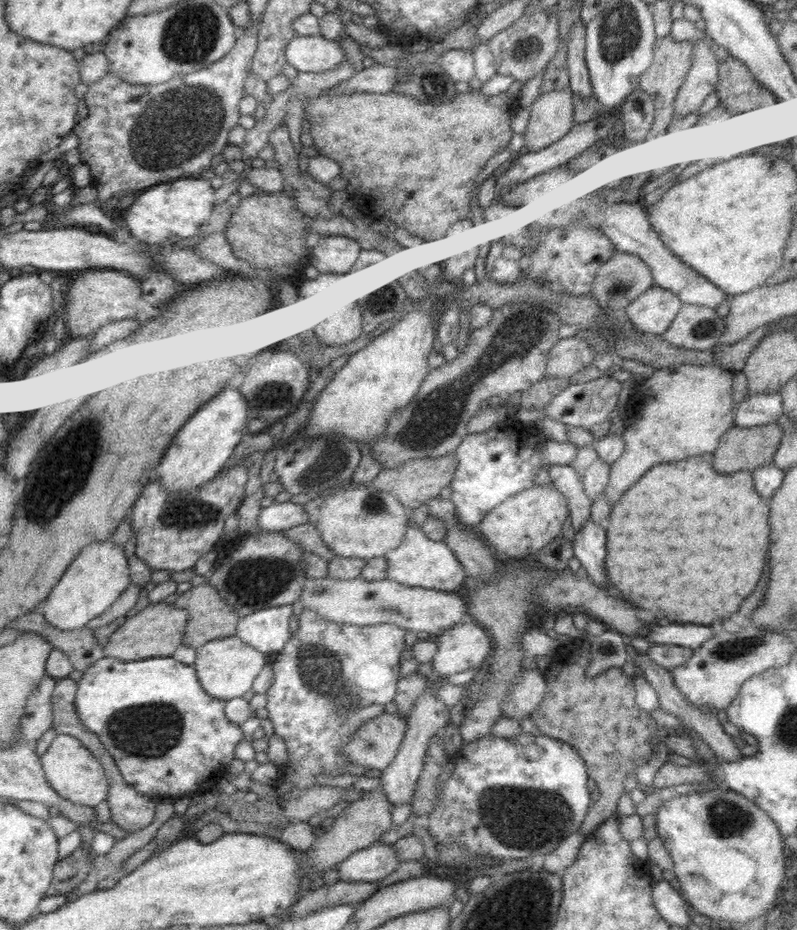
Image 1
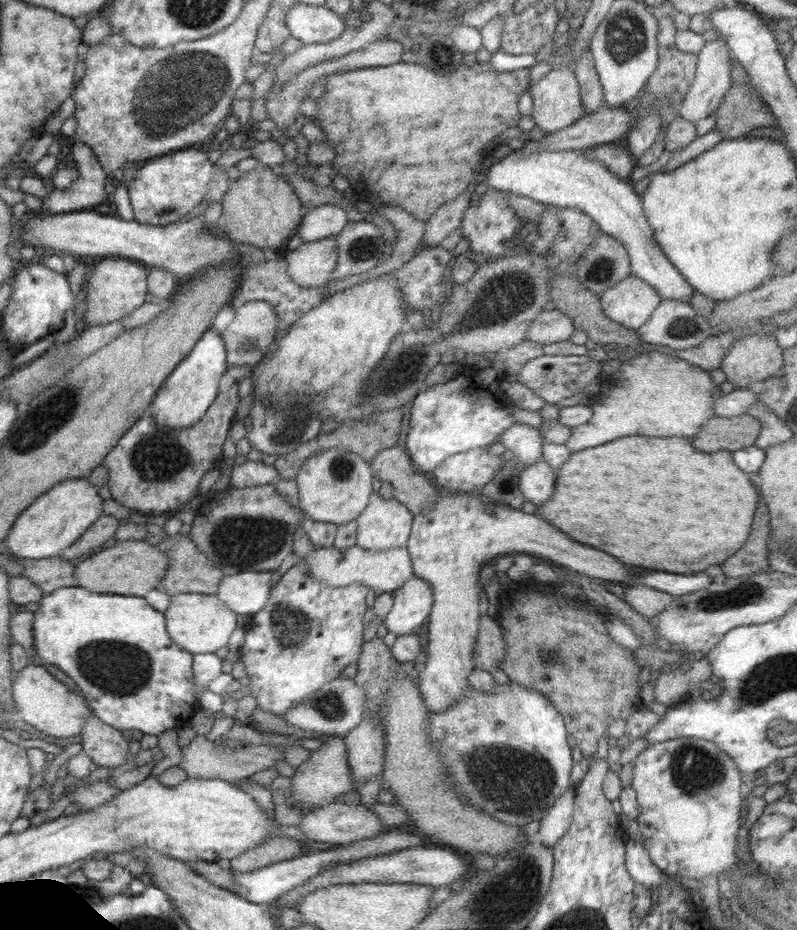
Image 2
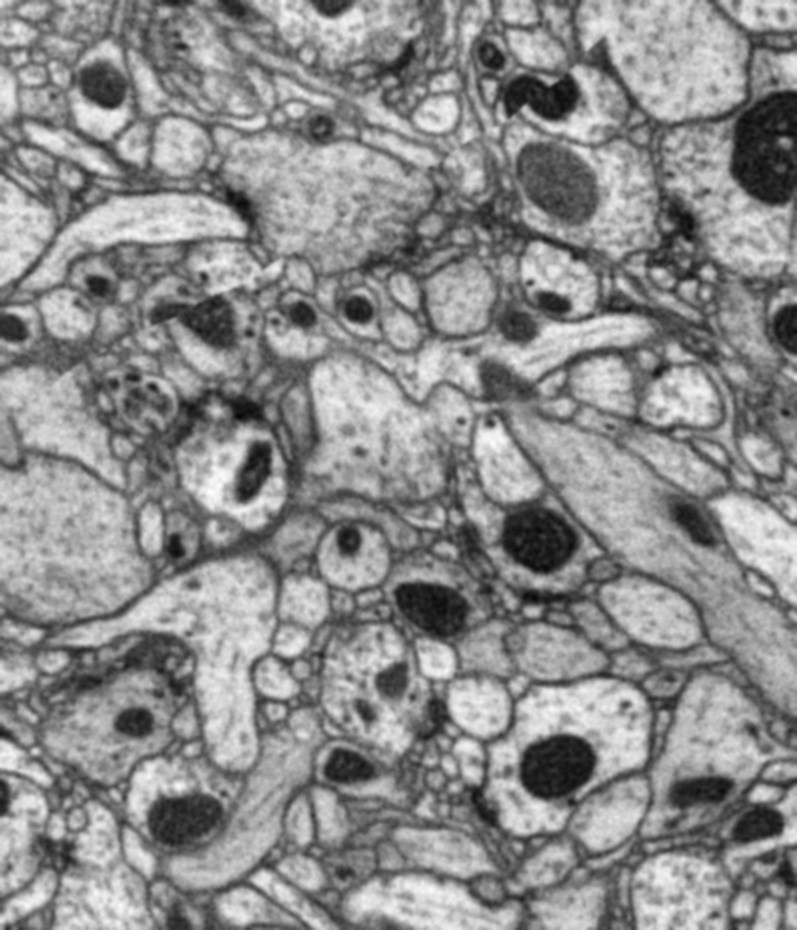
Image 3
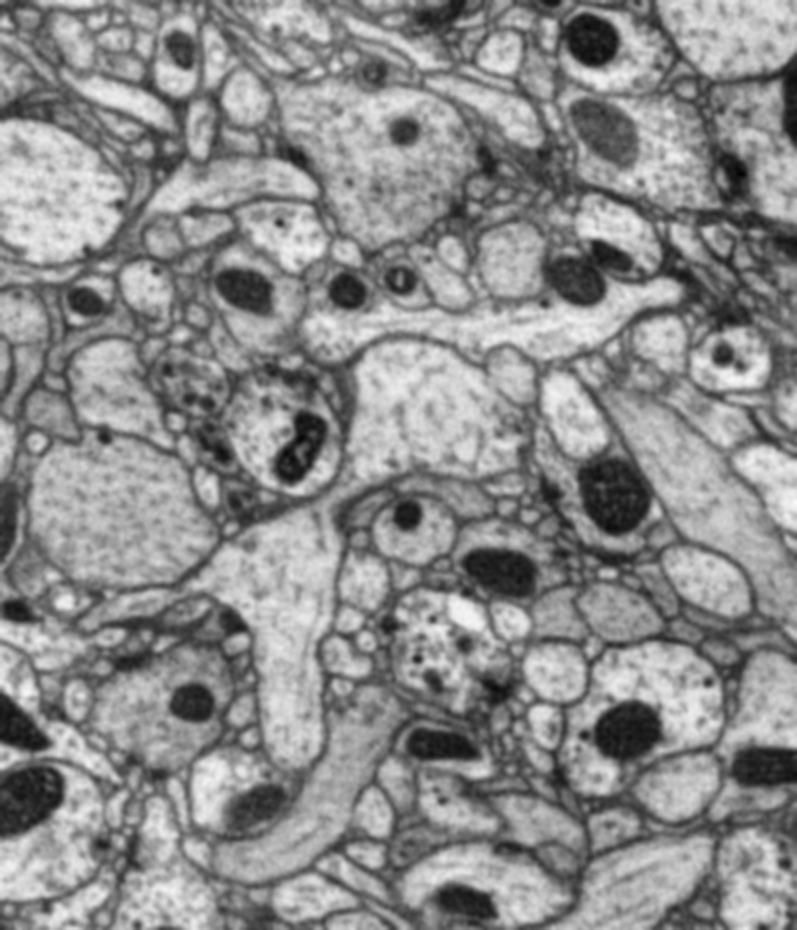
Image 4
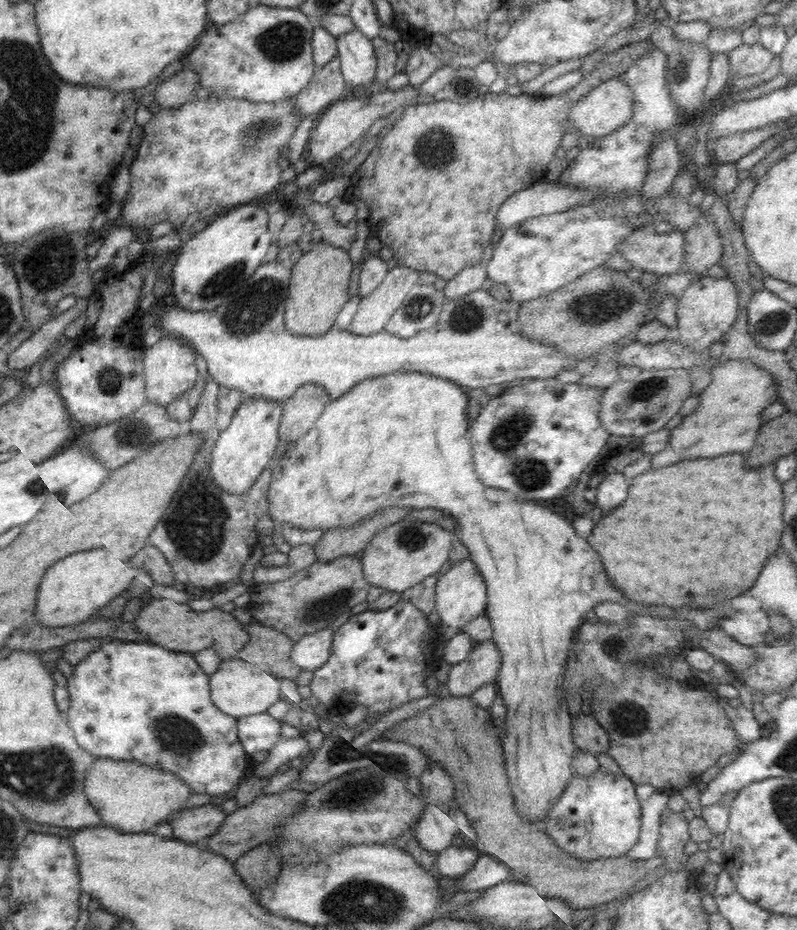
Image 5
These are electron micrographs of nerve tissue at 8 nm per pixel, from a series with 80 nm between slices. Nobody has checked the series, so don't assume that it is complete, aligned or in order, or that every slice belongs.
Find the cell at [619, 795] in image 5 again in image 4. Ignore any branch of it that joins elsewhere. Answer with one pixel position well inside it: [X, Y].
[236, 793]

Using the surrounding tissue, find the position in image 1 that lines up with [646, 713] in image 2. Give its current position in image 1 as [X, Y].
[675, 767]

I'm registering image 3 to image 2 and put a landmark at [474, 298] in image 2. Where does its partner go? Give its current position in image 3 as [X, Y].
[246, 330]

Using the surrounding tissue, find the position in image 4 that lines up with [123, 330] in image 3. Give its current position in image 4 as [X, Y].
[198, 300]

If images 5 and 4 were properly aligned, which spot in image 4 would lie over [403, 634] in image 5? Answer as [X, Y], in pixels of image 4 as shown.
[420, 616]

